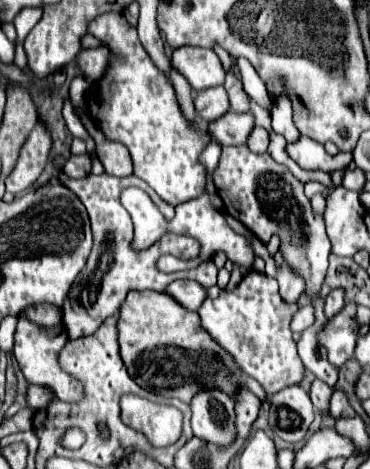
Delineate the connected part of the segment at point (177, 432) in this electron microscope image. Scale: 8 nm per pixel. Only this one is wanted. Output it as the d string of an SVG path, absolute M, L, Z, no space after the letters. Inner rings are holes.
M133 394L121 397L121 419L128 426L128 422L134 422L133 428L139 429L145 433L147 441L151 443L151 447L167 447L173 445L179 437L181 437L181 423L183 423L183 415L179 409L175 407L162 407L145 398L138 397Z

